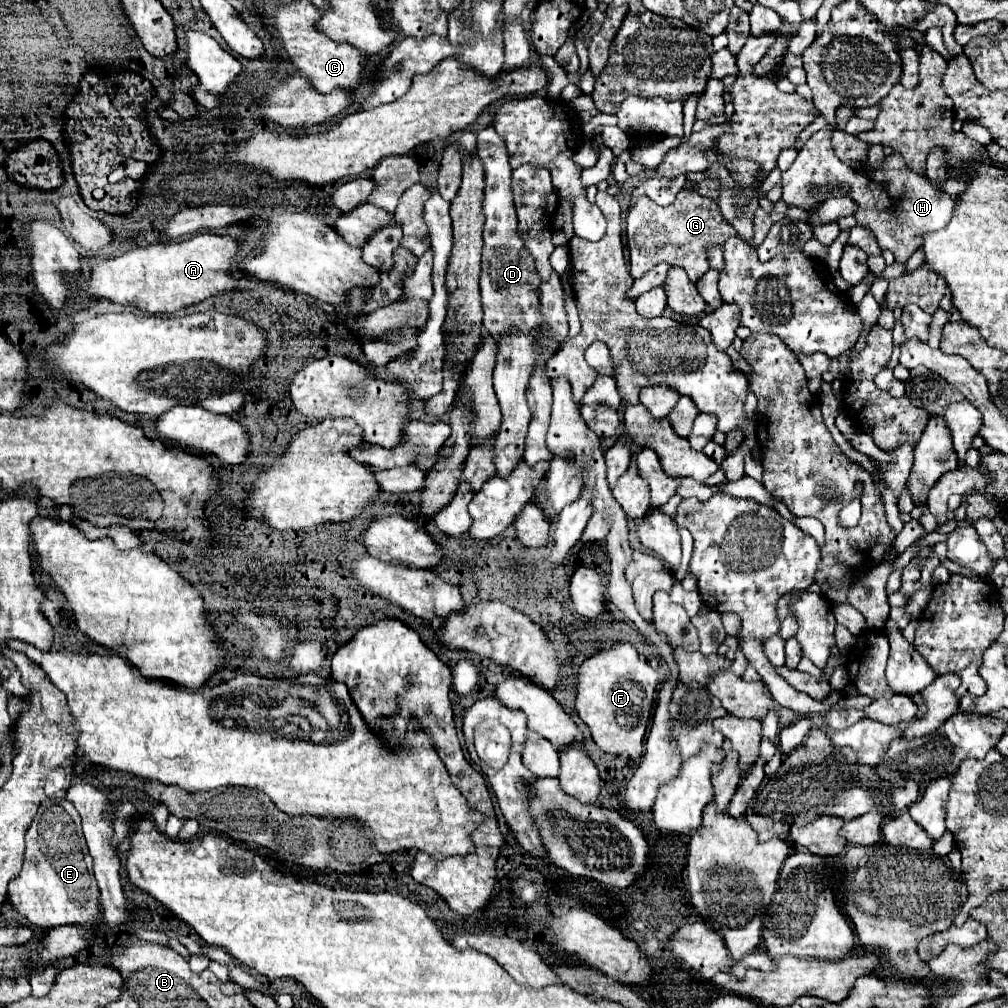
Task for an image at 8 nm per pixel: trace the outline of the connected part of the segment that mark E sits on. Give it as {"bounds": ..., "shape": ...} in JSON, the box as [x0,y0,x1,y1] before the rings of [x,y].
{"bounds":[9,798,99,930],"shape":[[[49,798],[39,806],[27,830],[23,868],[9,884],[9,900],[31,924],[41,930],[71,924],[87,926],[99,908],[99,888],[93,876],[93,860],[81,832],[81,820],[65,798]]]}

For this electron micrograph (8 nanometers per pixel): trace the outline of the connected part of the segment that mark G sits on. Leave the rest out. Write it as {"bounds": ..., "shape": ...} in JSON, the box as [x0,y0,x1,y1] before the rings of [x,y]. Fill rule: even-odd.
{"bounds":[625,182,735,282],"shape":[[[687,182],[685,190],[677,194],[677,200],[671,206],[659,206],[651,198],[637,198],[635,206],[629,208],[625,220],[627,246],[629,246],[629,266],[631,276],[641,278],[651,266],[659,262],[669,262],[671,266],[681,266],[691,282],[697,282],[707,270],[709,262],[705,256],[705,248],[713,242],[723,244],[729,236],[735,236],[733,226],[729,226],[715,200],[703,198],[691,190],[691,182]]]}

